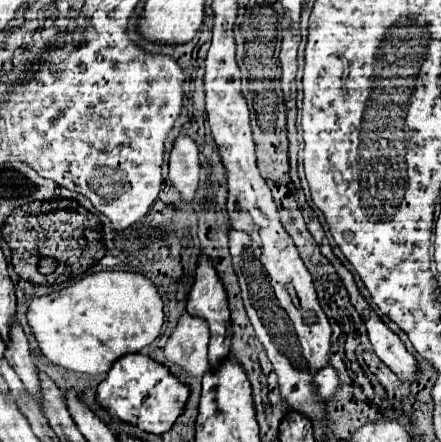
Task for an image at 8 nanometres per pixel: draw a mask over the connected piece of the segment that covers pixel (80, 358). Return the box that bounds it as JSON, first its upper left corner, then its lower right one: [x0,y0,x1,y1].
[28,271,162,375]

